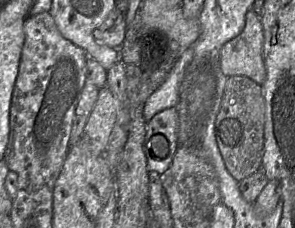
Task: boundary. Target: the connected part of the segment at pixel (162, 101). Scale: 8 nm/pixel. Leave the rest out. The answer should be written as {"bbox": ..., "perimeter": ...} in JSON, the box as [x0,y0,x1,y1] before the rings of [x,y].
{"bbox":[143,47,193,122],"perimeter":[[[193,47],[186,48],[177,59],[171,73],[164,83],[145,102],[143,116],[146,122],[158,112],[176,107],[179,89],[185,70],[193,57]]]}

